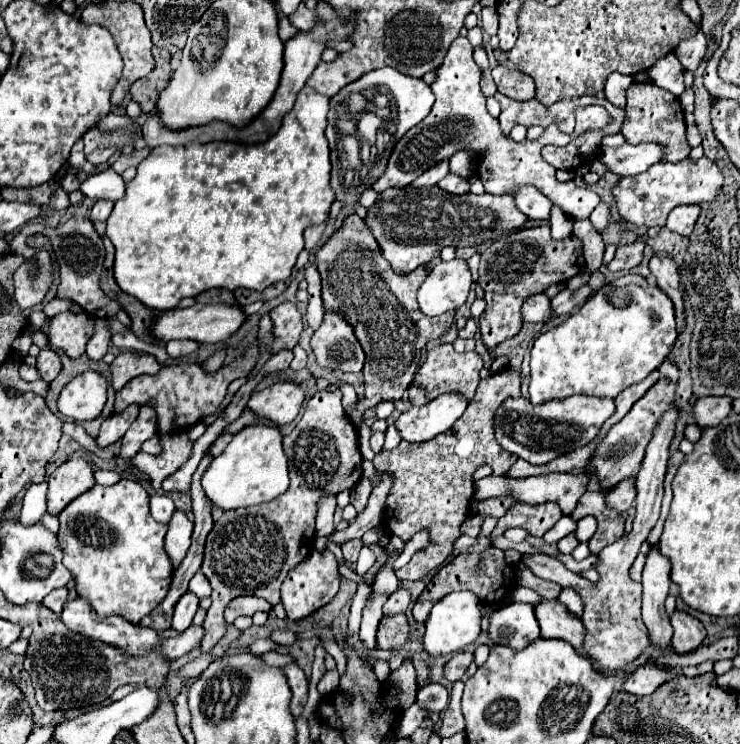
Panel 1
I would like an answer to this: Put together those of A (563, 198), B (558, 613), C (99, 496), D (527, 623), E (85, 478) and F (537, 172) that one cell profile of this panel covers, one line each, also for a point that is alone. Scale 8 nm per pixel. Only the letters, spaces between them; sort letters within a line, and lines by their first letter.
A F
B
C
D
E

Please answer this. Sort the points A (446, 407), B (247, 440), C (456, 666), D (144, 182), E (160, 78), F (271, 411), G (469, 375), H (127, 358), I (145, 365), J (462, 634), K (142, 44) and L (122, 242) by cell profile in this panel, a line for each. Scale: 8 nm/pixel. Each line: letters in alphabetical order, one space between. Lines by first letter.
A
B
C
D L
E
F
G
H I
J
K

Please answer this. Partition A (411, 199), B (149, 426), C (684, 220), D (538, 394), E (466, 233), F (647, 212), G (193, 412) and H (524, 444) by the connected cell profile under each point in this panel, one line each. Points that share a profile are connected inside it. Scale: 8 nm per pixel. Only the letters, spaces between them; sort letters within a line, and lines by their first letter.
A E
B
C
D
F
G
H

